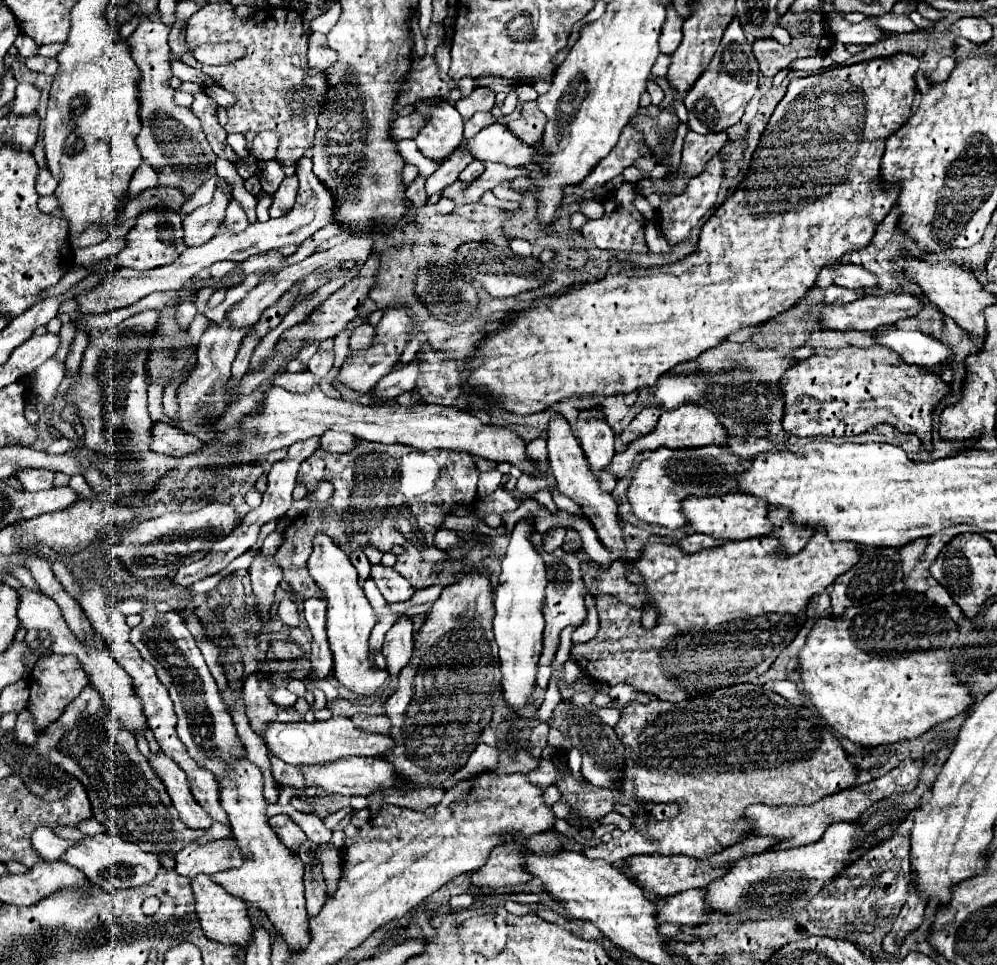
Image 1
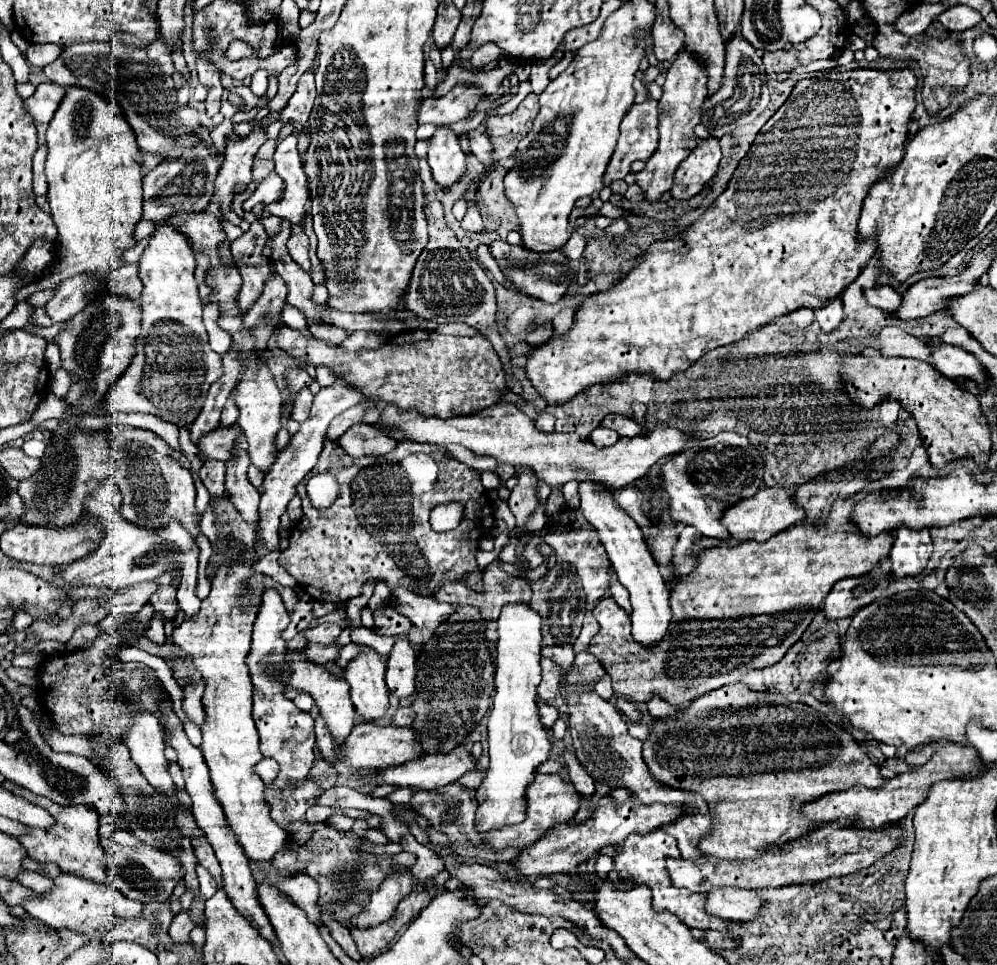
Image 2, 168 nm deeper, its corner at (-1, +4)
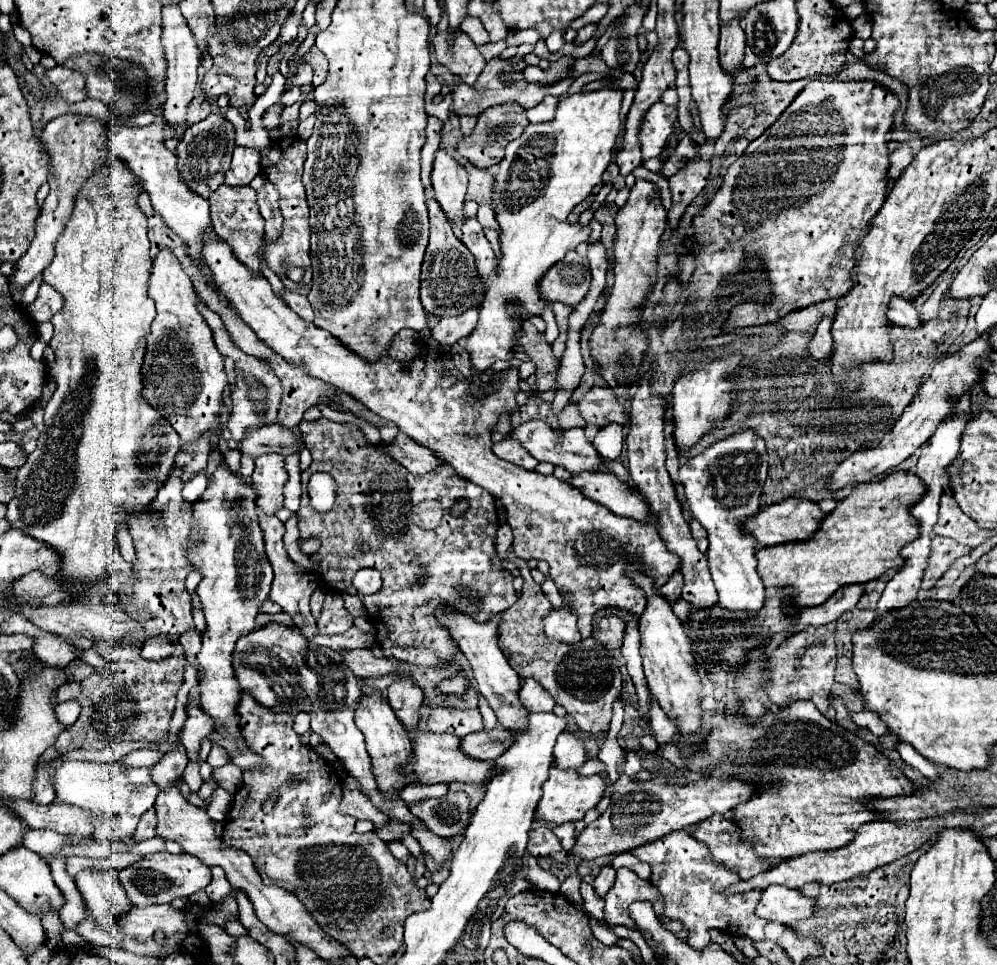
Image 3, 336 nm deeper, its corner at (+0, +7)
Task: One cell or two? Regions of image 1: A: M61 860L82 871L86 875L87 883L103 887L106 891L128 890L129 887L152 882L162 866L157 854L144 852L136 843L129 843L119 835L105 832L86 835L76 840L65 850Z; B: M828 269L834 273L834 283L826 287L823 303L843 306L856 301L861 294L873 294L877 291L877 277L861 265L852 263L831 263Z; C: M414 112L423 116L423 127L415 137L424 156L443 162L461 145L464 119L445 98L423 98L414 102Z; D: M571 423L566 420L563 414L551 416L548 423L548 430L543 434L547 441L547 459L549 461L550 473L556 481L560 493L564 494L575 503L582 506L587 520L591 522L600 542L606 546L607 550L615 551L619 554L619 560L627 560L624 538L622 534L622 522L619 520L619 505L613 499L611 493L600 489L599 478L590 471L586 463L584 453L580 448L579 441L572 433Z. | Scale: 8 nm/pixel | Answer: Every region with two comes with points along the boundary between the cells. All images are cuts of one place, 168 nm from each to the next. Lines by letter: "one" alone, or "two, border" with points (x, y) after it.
A: one
B: two, border (834, 284), (855, 289), (860, 294)
C: one
D: one

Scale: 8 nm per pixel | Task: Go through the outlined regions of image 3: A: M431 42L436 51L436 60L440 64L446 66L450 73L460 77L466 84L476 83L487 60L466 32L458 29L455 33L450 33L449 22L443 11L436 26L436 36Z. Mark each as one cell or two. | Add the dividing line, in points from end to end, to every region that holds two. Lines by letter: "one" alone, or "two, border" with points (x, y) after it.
A: one

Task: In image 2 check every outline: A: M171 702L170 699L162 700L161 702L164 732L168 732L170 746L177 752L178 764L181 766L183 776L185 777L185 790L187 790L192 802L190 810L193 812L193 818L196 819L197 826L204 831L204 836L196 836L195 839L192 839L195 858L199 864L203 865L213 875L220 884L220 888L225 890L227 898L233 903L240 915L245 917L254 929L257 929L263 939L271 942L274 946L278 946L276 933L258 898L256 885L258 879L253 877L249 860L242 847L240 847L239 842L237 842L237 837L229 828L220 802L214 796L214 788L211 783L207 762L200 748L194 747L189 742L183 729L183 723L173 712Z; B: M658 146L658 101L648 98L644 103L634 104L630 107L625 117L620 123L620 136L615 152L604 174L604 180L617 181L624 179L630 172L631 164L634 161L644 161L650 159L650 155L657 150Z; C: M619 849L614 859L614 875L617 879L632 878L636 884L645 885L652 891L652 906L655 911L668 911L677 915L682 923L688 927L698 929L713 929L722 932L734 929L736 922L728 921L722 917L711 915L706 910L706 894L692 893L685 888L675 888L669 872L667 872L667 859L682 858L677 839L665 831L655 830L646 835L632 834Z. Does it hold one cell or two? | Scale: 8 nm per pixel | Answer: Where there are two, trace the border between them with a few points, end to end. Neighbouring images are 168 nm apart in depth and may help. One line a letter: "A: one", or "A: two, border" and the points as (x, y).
A: two, border (205, 835), (221, 870), (220, 883)
B: one
C: one

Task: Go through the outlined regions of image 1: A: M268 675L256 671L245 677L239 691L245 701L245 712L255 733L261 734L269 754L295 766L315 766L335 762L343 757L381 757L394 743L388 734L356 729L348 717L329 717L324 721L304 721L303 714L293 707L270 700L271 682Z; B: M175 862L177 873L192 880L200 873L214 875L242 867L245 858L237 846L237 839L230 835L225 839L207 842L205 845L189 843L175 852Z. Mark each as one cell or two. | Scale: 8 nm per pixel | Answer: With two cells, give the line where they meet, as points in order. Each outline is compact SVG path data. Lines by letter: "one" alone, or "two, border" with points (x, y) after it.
A: two, border (302, 719), (295, 721), (269, 721), (264, 726), (262, 734)
B: one

